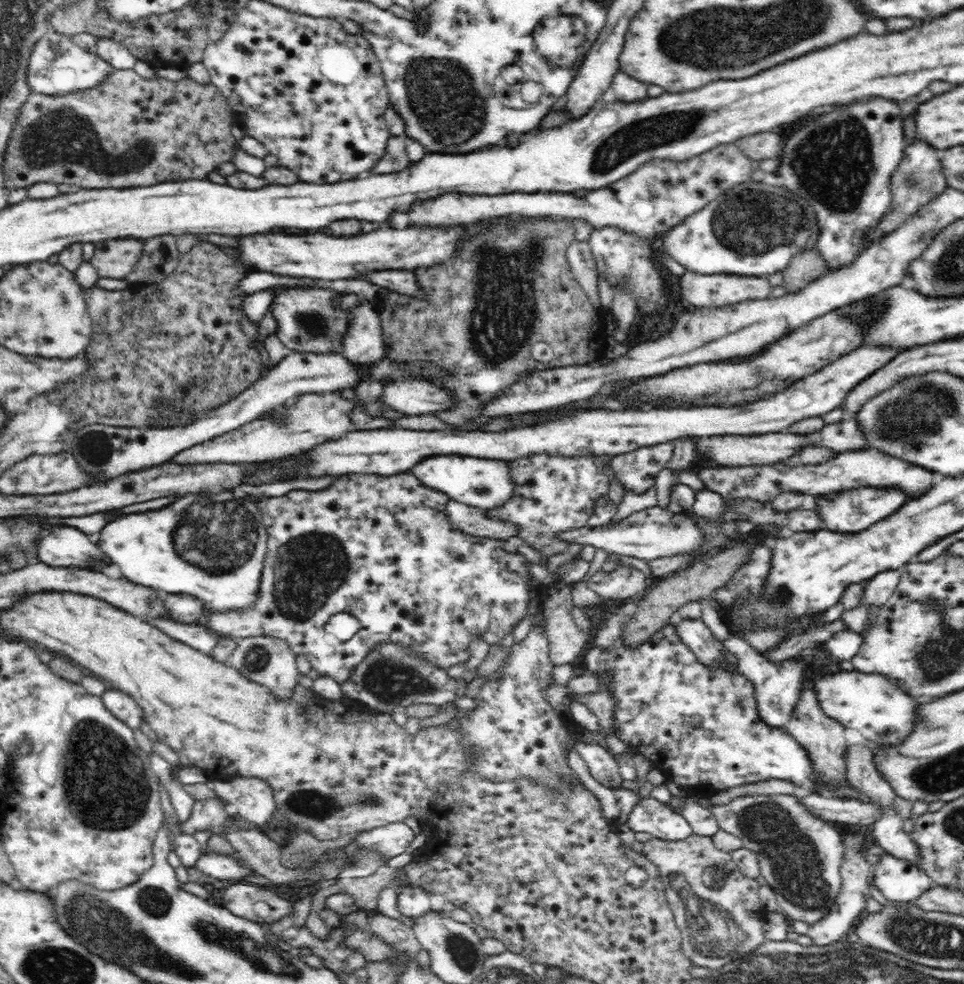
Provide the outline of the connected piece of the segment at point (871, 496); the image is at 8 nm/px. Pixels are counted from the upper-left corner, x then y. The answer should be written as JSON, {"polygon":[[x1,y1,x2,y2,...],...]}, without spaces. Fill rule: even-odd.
{"polygon":[[858,487,831,496,816,497,816,509,822,517,822,529,840,533,857,533,885,519,910,500,908,493,894,487]]}

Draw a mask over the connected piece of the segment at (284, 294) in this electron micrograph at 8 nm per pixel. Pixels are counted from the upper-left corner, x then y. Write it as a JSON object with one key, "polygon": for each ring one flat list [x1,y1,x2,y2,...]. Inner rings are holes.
{"polygon":[[298,286,298,288,274,288,269,310,276,320,275,334,287,351,314,352,316,354,342,352,342,338,348,330,350,310,343,310,336,300,343,294,332,288]]}

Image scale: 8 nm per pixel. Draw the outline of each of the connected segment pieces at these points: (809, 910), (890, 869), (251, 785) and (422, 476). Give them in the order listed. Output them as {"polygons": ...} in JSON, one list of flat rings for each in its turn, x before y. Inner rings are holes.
{"polygons":[[[744,795,728,804,712,803,710,809,718,821,719,828,738,836,744,847,758,853,761,875,776,894,779,912,786,914,790,921,799,920,812,925,831,911,832,906,836,904,838,892,844,885,840,875,844,856,844,830,834,829,826,820,811,814,801,803,800,797,794,795]],[[890,854,872,866,874,884,892,903,915,901,926,890,936,887,932,877,910,861]],[[234,778,234,780,209,780,208,788,216,792,224,801,236,806,237,815,263,829,270,816,277,810,272,789,265,780,259,778]],[[457,454,436,455,418,461,411,471,423,485,436,489,444,499,482,510,499,507,513,495,513,482,506,461]]]}

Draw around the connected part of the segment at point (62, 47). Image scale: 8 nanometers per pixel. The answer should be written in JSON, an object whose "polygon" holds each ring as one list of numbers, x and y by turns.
{"polygon":[[50,29,32,46,28,58,27,81,30,92,45,95,67,95,68,93,95,87,114,70,97,54,76,45,70,37]]}

